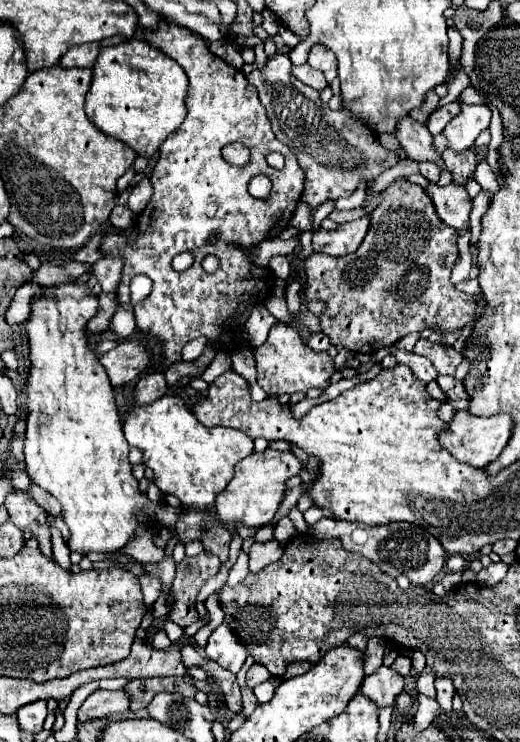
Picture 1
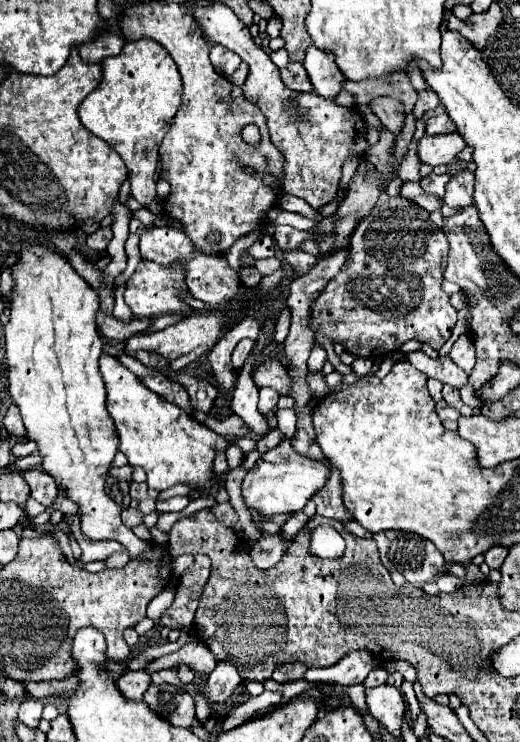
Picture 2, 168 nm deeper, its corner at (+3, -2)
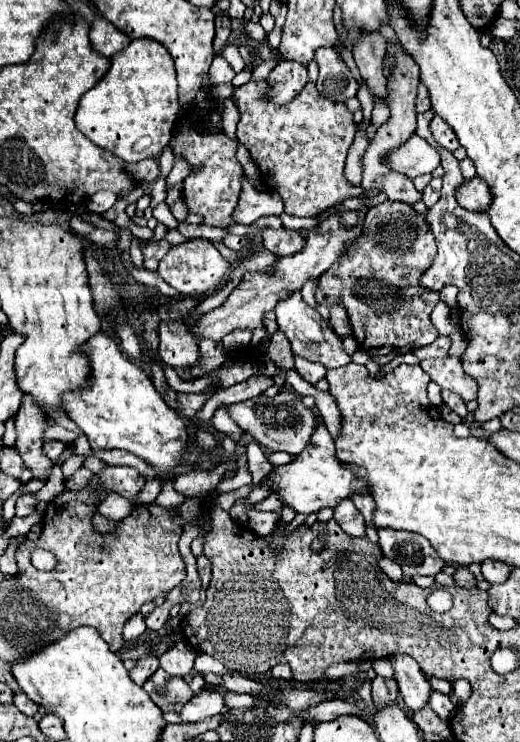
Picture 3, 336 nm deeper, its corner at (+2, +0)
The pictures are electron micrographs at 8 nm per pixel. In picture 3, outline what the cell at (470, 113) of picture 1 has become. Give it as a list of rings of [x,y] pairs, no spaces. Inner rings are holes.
[[[412,136],[406,144],[402,144],[394,154],[386,156],[386,164],[400,174],[406,174],[408,178],[416,178],[422,174],[432,172],[440,166],[440,154],[434,150],[432,144],[428,144],[420,136]]]

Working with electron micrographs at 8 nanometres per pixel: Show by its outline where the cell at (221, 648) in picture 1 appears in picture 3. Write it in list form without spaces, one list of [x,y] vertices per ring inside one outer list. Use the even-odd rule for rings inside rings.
[[[206,686],[196,696],[192,696],[192,700],[182,708],[182,714],[180,714],[182,722],[200,722],[214,714],[224,712],[226,710],[224,698],[226,694],[218,692],[216,686]]]

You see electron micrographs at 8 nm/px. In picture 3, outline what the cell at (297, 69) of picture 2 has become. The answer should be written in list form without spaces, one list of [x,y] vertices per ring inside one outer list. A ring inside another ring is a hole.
[[[282,60],[270,72],[268,82],[272,88],[270,98],[274,98],[274,102],[290,102],[308,84],[308,68],[298,62]]]

